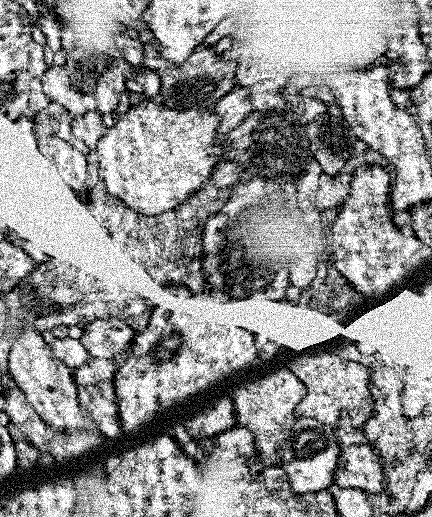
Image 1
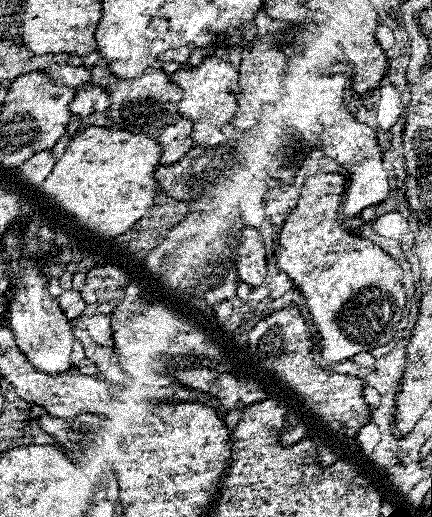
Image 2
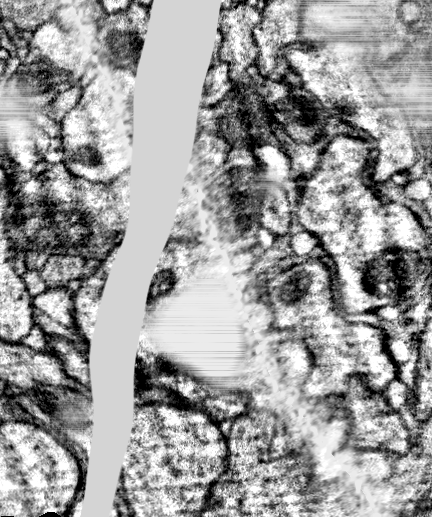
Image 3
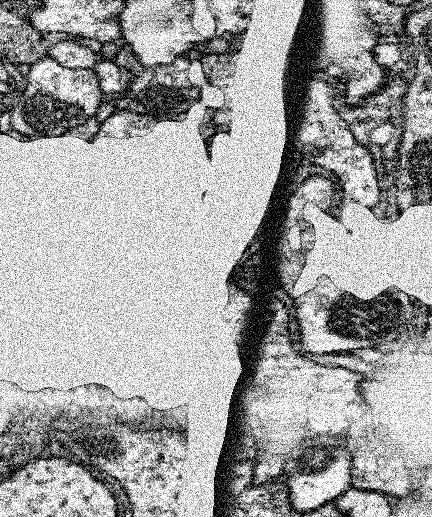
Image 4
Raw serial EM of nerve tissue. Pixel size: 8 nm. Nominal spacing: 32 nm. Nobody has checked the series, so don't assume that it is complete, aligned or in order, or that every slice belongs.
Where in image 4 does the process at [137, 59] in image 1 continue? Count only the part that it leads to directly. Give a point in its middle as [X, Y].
[72, 55]

